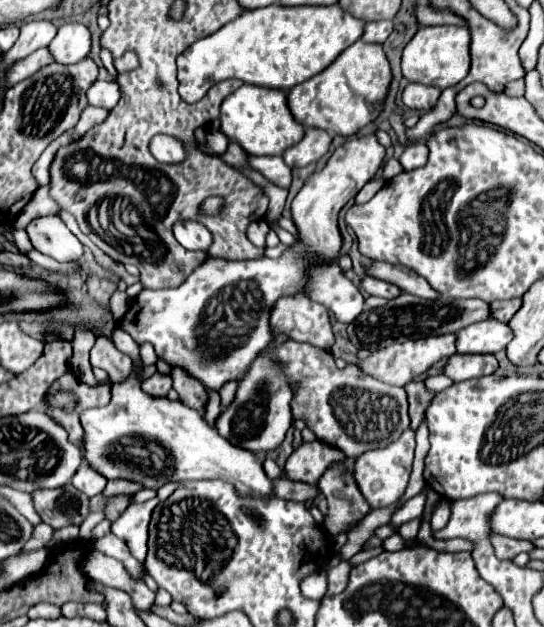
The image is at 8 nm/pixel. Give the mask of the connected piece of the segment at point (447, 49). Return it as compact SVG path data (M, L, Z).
M424 26L406 44L402 52L402 74L410 82L448 88L454 86L470 70L470 30L460 26Z

